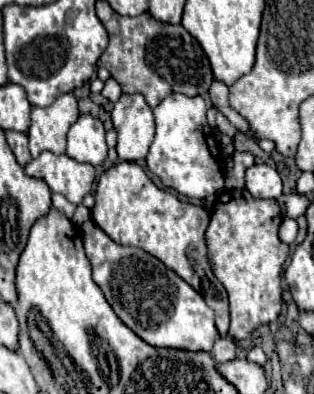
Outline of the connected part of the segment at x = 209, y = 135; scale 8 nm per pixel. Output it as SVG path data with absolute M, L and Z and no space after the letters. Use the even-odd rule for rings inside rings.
M170 94L154 108L156 136L146 156L146 164L164 186L174 188L188 198L206 198L224 188L222 150L214 130L206 124L206 110L202 96L188 98L184 94Z

